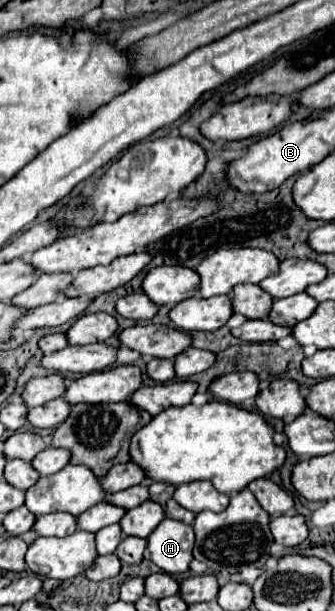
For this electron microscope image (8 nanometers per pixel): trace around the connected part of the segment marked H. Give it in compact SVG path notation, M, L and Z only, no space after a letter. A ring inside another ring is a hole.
M163 519L147 539L149 559L169 575L185 573L193 559L193 543L195 533L191 525L175 519Z

